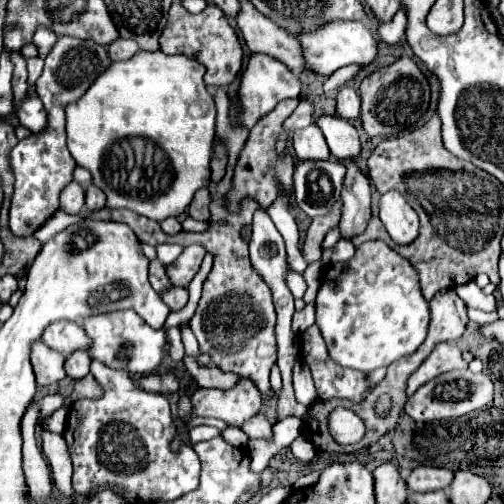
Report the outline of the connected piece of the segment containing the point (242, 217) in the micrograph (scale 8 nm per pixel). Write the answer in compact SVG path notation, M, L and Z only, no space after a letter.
M225 88L218 89L215 96L216 104L216 135L220 138L228 151L228 163L224 178L220 182L208 182L210 192L210 226L206 232L178 232L174 236L166 234L158 222L152 222L144 216L134 214L132 210L126 210L126 224L136 232L136 236L150 244L178 244L178 246L190 246L200 244L206 248L208 254L214 256L212 272L208 274L202 296L198 302L198 308L194 316L190 318L190 328L200 344L202 354L210 354L212 364L220 368L222 372L234 372L238 376L250 378L256 382L258 390L262 394L270 394L270 370L276 364L276 338L274 338L274 326L276 326L276 310L272 302L272 292L268 284L264 284L262 276L256 272L256 268L250 262L248 256L248 240L242 238L242 228L252 226L252 216L256 210L262 210L256 200L244 200L240 214L224 214L224 208L220 206L222 196L230 188L230 178L234 174L234 167L238 160L240 150L244 147L249 136L249 131L244 128L233 128L229 121L230 101Z

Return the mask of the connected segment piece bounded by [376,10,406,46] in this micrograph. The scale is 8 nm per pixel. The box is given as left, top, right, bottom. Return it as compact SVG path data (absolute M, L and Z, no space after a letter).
M400 10L392 22L380 24L378 30L376 30L376 34L378 34L380 42L384 42L388 46L394 46L394 44L400 42L404 30L406 30L406 14L404 14L404 10Z

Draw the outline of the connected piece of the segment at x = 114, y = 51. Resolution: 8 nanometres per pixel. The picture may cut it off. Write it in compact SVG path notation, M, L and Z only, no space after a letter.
M118 38L108 46L108 54L112 58L112 62L116 60L128 60L138 52L138 46L134 40L126 40L126 38Z

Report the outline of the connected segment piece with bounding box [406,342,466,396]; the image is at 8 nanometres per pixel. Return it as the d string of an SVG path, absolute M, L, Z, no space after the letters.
M442 342L440 346L436 346L432 350L432 354L420 364L420 368L416 368L410 378L408 378L408 388L406 394L412 396L420 386L424 386L426 382L434 380L436 376L444 374L446 370L454 370L454 368L464 368L466 362L462 360L460 348L448 342Z

